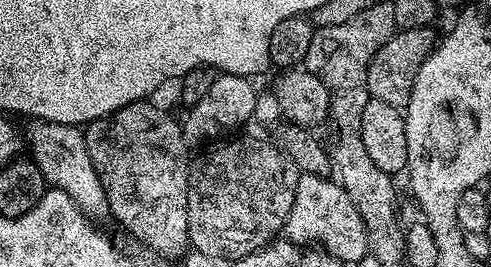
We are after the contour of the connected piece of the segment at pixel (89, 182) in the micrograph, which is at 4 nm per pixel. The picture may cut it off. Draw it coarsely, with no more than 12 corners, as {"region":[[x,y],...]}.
{"region":[[34,120],[27,148],[46,185],[98,218],[109,203],[84,131]]}

